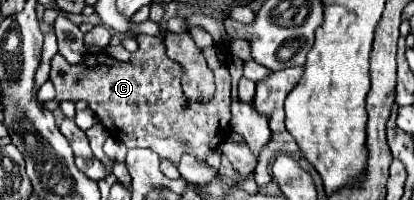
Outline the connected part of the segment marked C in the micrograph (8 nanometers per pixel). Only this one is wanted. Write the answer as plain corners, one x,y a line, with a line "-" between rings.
138,35
136,37
140,49
132,53
130,63
122,63
106,53
86,53
80,63
68,63
60,53
54,55
50,61
50,81
56,89
56,101
86,101
88,109
96,115
96,119
108,129
116,141
122,141
128,149
132,147
148,147
158,153
160,159
168,159
178,167
178,159
184,153
184,143
190,145
190,155
198,161
206,159
206,153
216,149
224,135
228,137
228,123
230,123
230,73
222,67
214,55
214,49
204,49
204,57
216,77
216,95
210,103
194,103
188,101
182,91
182,69
174,69
172,61
166,55
166,47
158,37

